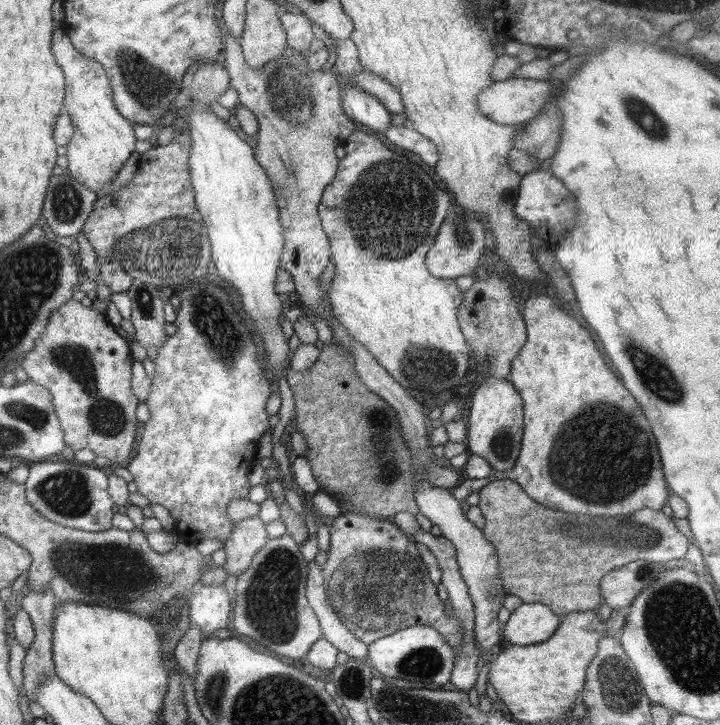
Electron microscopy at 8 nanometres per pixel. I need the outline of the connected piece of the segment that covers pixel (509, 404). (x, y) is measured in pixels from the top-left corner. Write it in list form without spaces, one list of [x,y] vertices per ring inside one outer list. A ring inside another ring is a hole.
[[[485,378],[475,389],[466,421],[467,451],[449,458],[451,466],[460,467],[470,454],[477,454],[495,472],[509,472],[520,454],[524,434],[524,402],[512,383],[503,378]]]

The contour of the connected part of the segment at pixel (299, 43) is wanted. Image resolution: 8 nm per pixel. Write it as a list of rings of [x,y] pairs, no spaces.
[[[280,11],[280,23],[284,27],[285,43],[289,48],[297,50],[299,54],[305,55],[309,48],[313,33],[309,19],[303,13],[289,13],[289,11]]]

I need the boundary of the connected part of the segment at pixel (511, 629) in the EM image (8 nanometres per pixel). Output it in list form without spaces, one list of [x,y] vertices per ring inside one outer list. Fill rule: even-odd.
[[[523,603],[512,610],[502,627],[503,639],[511,645],[545,642],[560,626],[560,617],[543,603]]]

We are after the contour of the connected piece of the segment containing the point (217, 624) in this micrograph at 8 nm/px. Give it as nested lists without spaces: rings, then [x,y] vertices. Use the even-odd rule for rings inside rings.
[[[202,585],[190,595],[187,604],[187,628],[199,627],[202,639],[214,636],[219,628],[230,624],[232,603],[223,585]]]

